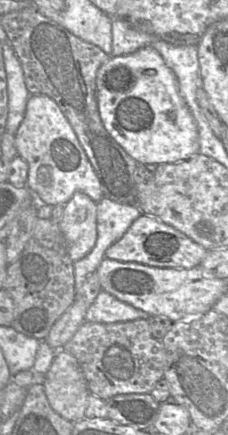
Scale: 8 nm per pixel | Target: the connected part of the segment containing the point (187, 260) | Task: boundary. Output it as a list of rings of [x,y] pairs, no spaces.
[[[142,214],[117,242],[105,252],[108,259],[136,262],[153,267],[189,269],[200,266],[208,250],[174,227],[159,219]]]

